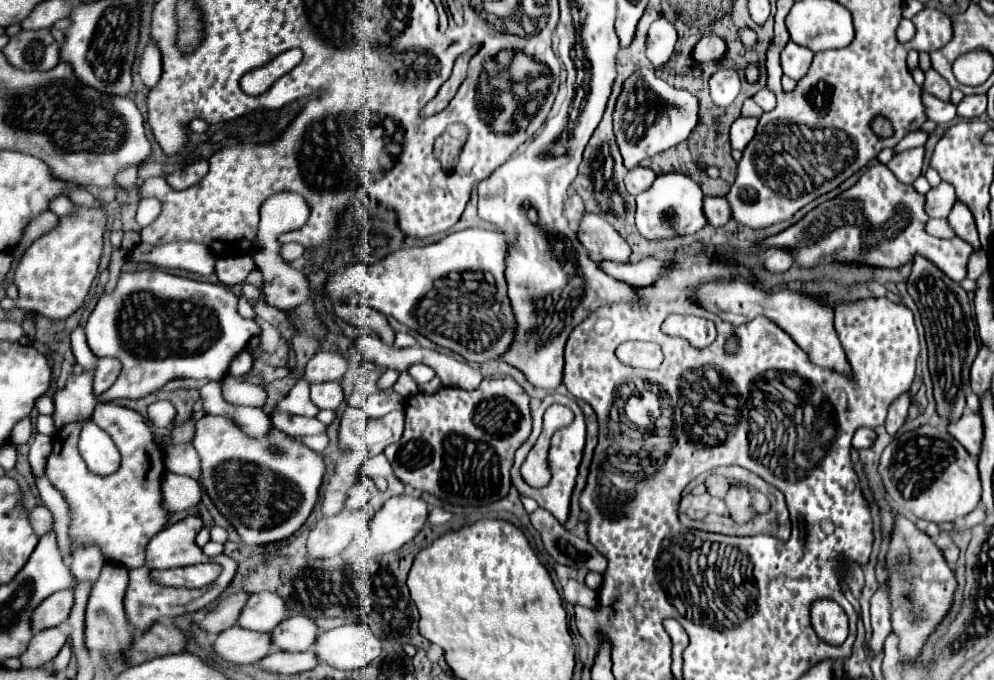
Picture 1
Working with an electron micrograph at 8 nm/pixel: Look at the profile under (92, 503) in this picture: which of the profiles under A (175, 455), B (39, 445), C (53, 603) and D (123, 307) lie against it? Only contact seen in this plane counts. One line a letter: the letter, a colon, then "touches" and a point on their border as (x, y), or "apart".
A: touches (163, 461)
B: touches (48, 455)
C: apart
D: touches (104, 432)

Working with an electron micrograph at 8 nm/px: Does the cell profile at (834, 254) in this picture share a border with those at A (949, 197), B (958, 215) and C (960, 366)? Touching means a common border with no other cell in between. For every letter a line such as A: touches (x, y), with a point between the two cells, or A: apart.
A: touches (925, 208)
B: touches (966, 240)
C: touches (934, 264)

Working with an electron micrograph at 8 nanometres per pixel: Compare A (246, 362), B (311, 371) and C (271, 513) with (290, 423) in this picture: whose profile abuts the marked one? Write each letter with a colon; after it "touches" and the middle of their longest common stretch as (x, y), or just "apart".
A: apart
B: apart
C: touches (283, 432)

